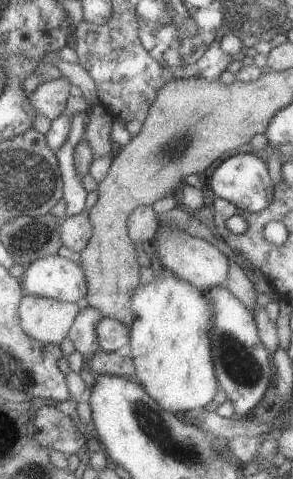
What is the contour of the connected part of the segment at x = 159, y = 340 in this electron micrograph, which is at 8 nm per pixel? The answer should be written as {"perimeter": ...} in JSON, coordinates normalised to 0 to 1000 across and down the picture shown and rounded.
{"perimeter":[[[567,562],[546,572],[556,574],[553,580],[526,574],[519,589],[478,593],[451,626],[464,666],[447,683],[447,741],[468,762],[464,795],[485,802],[567,858],[594,864],[614,858],[635,862],[648,854],[686,856],[717,837],[730,837],[754,806],[727,743],[727,639],[713,630],[710,612],[679,605],[676,597]]]}

